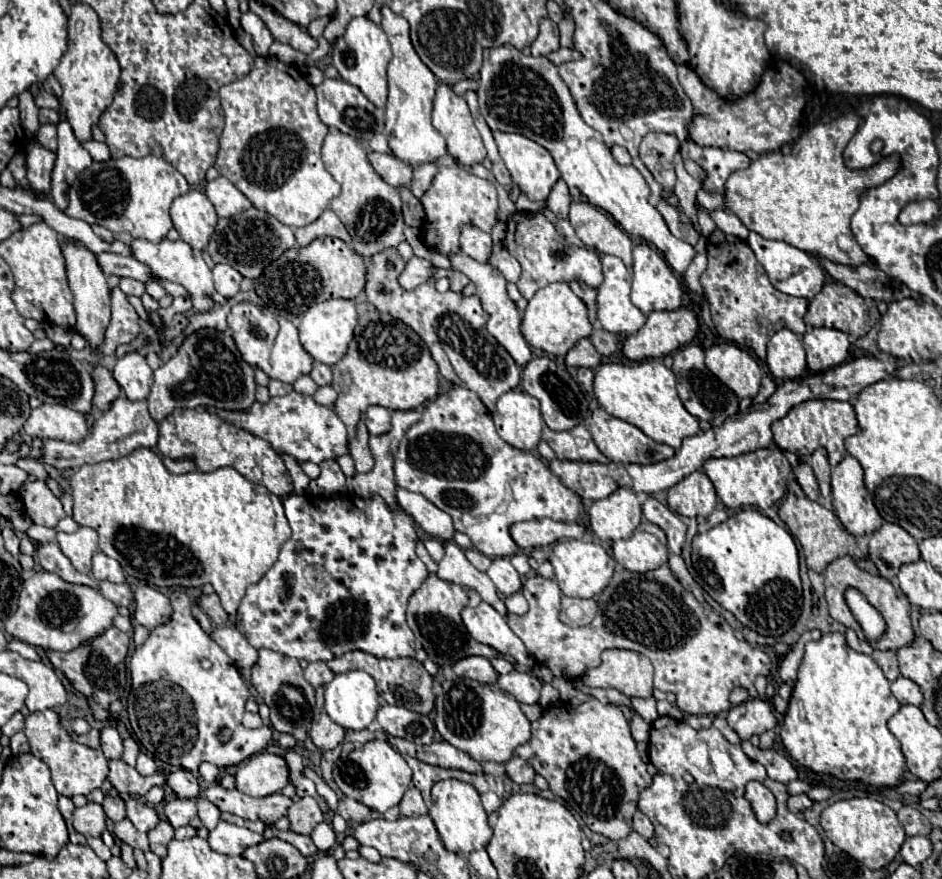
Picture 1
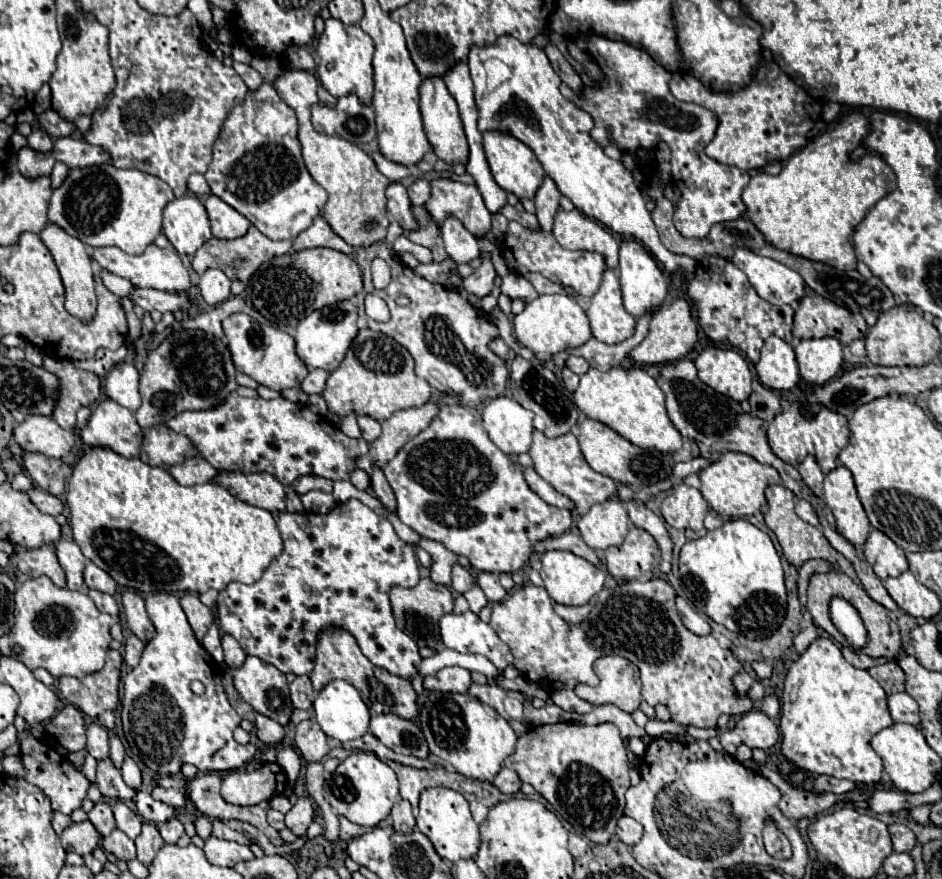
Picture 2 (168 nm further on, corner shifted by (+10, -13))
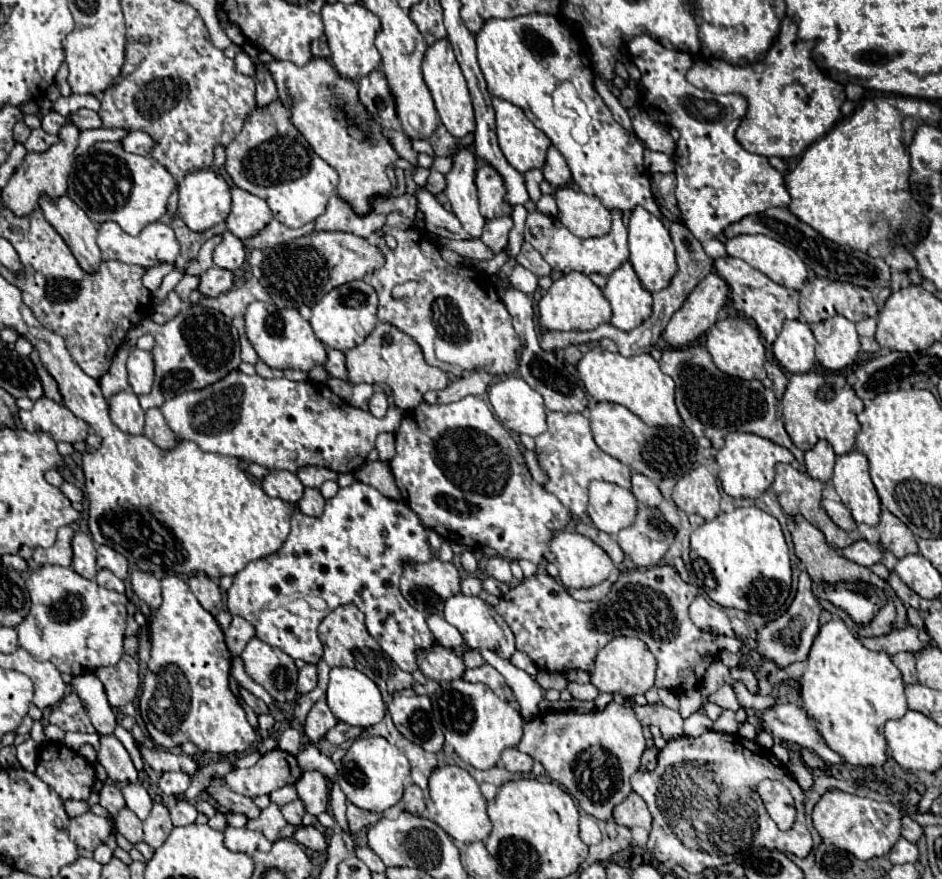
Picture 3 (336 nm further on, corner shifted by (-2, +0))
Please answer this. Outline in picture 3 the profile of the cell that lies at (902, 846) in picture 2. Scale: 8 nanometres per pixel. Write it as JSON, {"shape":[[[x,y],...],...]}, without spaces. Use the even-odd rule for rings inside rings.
{"shape":[[[905,815],[905,817],[903,817],[901,835],[903,835],[907,841],[911,841],[911,843],[917,843],[917,841],[919,841],[919,837],[923,835],[923,827],[921,827],[917,821],[913,821],[909,815]]]}

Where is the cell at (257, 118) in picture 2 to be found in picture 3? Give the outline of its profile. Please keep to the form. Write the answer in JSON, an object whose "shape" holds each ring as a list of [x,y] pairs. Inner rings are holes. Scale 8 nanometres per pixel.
{"shape":[[[279,97],[267,107],[255,107],[255,111],[245,119],[243,131],[225,147],[225,153],[225,171],[229,173],[231,181],[239,189],[265,199],[269,209],[273,211],[273,217],[287,227],[303,227],[305,223],[315,221],[325,211],[329,197],[335,193],[337,171],[327,165],[319,155],[315,155],[307,139],[297,131],[297,127],[293,127],[289,107],[281,103]]]}

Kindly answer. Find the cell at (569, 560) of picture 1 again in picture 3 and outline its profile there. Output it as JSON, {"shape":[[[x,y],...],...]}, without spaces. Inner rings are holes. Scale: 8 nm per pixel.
{"shape":[[[575,531],[555,533],[555,537],[551,541],[551,555],[553,555],[553,563],[559,569],[559,579],[567,589],[595,587],[597,583],[603,583],[613,569],[613,561],[609,559],[609,555],[597,543],[593,543],[591,539],[575,533]]]}

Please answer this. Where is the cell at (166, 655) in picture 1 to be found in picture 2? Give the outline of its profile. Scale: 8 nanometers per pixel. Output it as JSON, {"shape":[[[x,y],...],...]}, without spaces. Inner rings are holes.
{"shape":[[[151,594],[145,604],[157,634],[147,642],[139,666],[123,678],[121,720],[127,742],[137,746],[133,752],[139,752],[147,768],[167,776],[179,774],[187,762],[195,764],[199,772],[223,772],[245,766],[253,760],[256,750],[254,745],[243,746],[233,740],[233,730],[241,718],[223,692],[219,664],[195,638],[173,594]]]}

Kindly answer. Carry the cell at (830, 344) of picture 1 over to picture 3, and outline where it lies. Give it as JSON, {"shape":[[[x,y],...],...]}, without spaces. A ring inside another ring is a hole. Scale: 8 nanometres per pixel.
{"shape":[[[835,315],[817,325],[811,325],[811,331],[817,339],[817,347],[815,347],[817,361],[823,367],[831,371],[839,371],[853,365],[861,345],[855,325],[849,319]]]}

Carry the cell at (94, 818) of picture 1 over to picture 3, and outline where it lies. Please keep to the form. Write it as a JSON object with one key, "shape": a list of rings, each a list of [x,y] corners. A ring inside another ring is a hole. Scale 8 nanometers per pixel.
{"shape":[[[91,811],[71,819],[71,825],[69,825],[71,841],[77,843],[79,847],[85,847],[85,849],[91,849],[91,851],[97,845],[105,843],[107,837],[111,835],[111,831],[113,831],[113,825],[109,823],[109,819],[99,817]]]}

